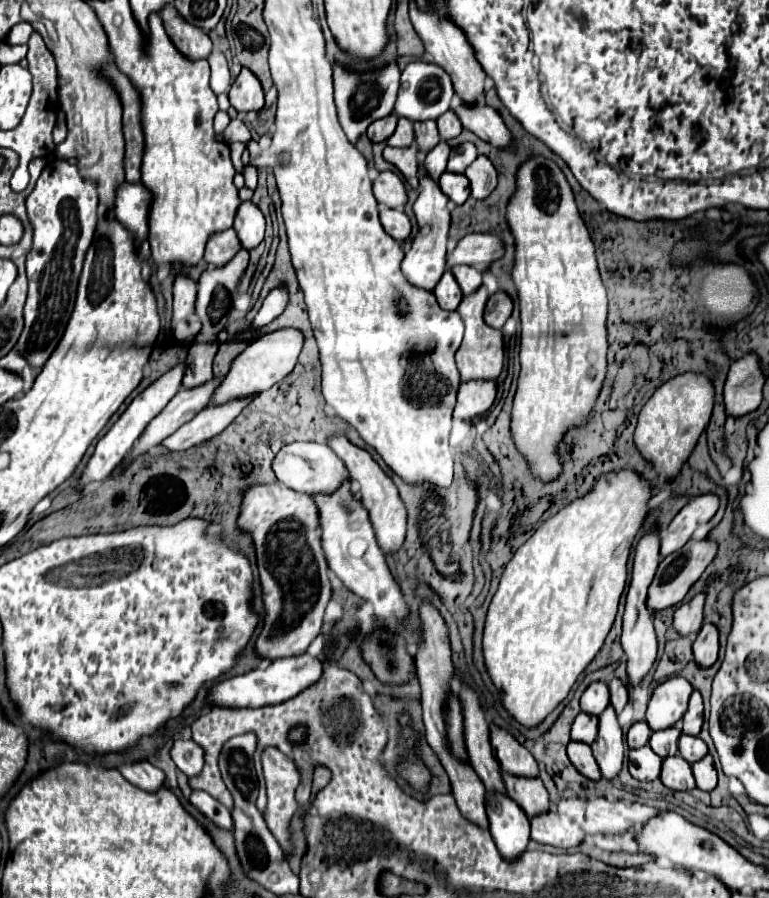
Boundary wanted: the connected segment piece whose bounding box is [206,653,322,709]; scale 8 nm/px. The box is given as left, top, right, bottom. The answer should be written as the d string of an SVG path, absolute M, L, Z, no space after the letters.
M304 653L298 657L290 657L290 659L278 659L266 667L252 669L244 675L224 679L224 681L216 683L214 687L210 687L206 701L212 707L228 707L228 709L276 705L276 703L282 703L282 701L298 695L302 689L310 687L312 683L316 683L320 675L322 675L322 661L318 657Z

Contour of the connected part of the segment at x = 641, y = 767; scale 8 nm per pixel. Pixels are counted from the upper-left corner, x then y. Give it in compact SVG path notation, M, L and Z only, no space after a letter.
M644 745L640 749L630 749L628 769L634 779L654 781L660 777L660 767L662 767L662 759L650 749L650 745Z

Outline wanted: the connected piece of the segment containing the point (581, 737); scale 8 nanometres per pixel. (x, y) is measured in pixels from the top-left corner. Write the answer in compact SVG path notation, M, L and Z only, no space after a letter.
M578 713L572 725L572 739L590 745L596 739L596 733L598 733L598 717L588 713Z

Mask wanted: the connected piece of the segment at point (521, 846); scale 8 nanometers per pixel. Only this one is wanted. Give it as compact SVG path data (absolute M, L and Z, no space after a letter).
M486 793L490 831L504 859L518 859L530 841L530 819L524 809L504 793Z

